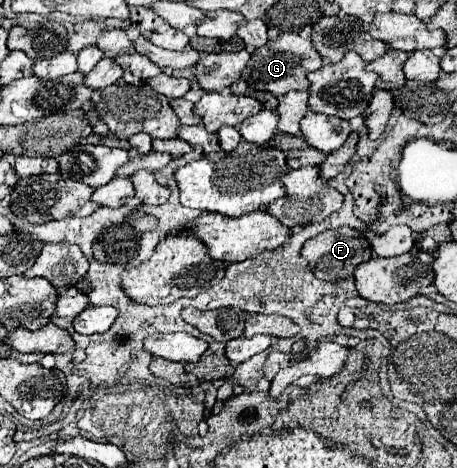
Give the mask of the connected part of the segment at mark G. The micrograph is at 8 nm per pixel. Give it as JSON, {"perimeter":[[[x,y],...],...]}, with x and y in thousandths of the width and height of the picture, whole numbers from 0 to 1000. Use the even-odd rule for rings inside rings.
{"perimeter":[[[619,68],[602,85],[589,85],[580,98],[562,103],[549,115],[549,128],[540,132],[527,158],[527,171],[536,171],[549,192],[575,192],[602,205],[619,205],[637,192],[672,192],[676,188],[672,154],[698,150],[702,141],[707,141],[707,128],[685,107],[681,85],[663,85],[650,68]]]}

